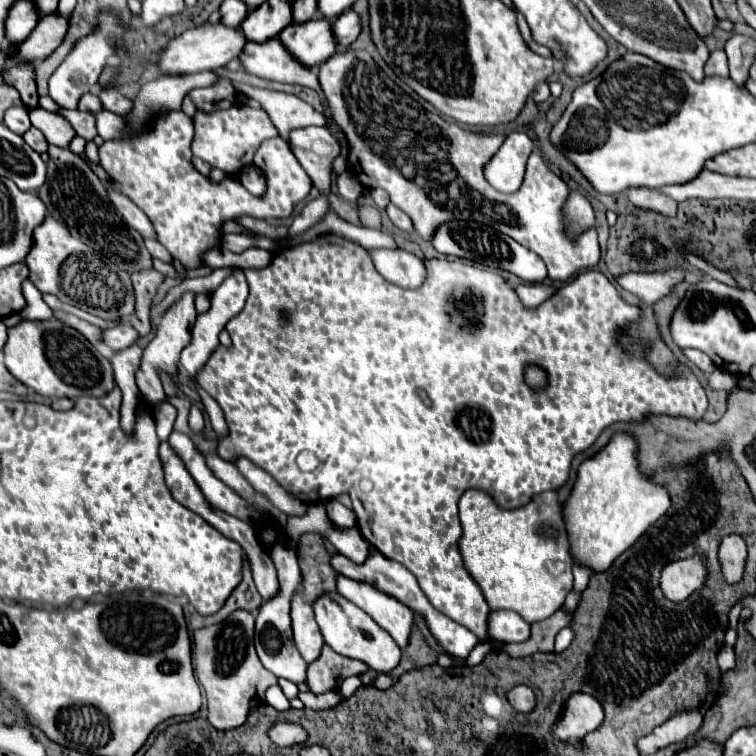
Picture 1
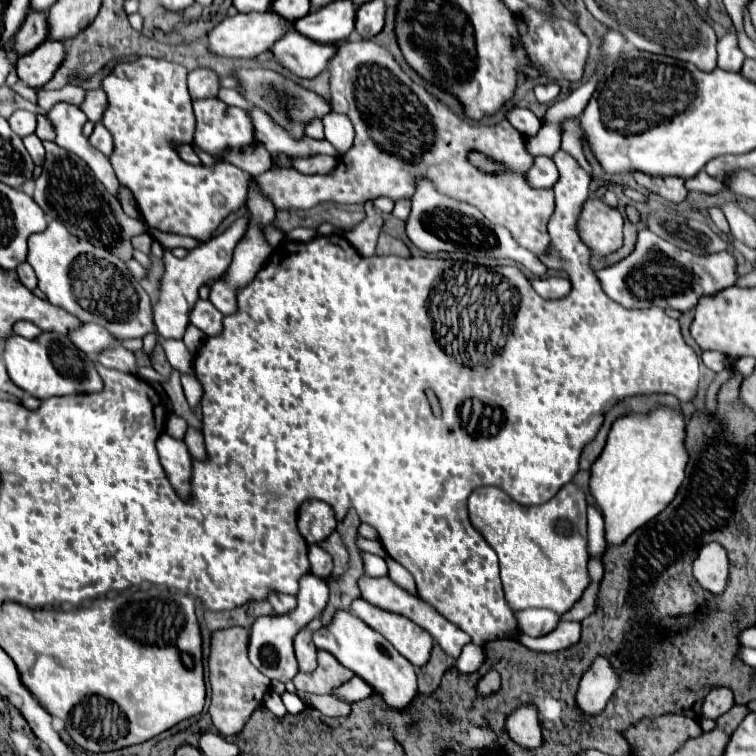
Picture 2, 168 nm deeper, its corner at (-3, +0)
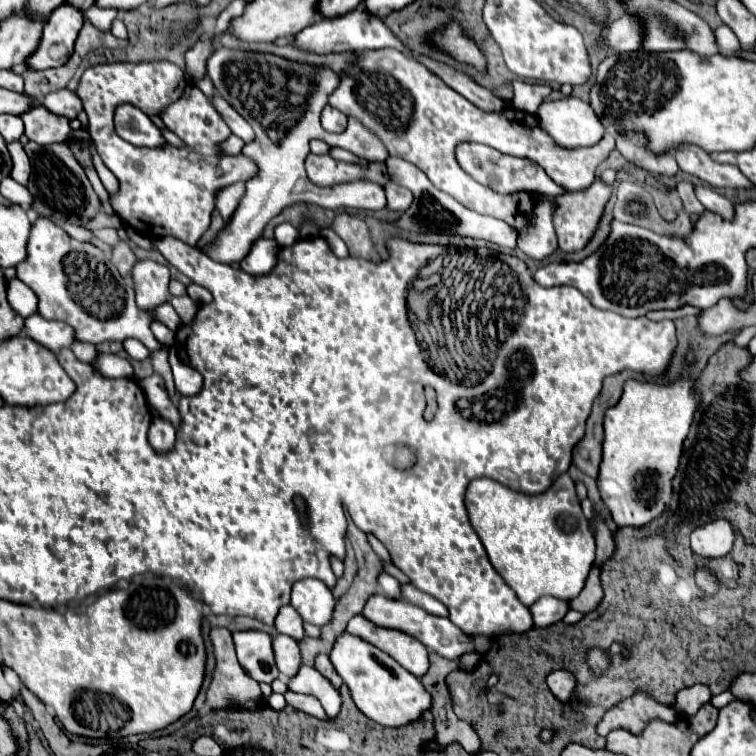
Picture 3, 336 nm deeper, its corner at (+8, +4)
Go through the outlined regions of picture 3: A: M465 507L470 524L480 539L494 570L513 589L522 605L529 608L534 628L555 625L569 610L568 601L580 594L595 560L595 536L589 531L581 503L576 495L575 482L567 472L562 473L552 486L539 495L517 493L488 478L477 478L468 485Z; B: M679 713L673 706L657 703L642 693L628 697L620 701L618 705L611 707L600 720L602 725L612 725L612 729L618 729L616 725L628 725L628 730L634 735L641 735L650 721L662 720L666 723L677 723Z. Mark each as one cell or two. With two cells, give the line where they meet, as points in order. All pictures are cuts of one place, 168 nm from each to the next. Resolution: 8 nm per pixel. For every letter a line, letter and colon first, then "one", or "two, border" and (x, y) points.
A: two, border (566, 602), (553, 596), (545, 595), (541, 596), (529, 608)
B: one

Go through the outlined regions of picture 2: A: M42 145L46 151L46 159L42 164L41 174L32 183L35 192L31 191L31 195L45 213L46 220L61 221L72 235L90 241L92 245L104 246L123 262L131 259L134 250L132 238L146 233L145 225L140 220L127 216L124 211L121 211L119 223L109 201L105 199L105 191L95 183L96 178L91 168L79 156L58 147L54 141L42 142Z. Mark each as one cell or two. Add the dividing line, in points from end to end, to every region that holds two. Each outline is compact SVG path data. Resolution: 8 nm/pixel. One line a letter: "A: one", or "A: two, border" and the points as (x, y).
A: one

